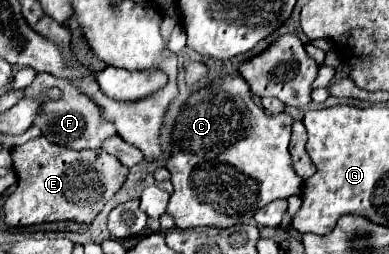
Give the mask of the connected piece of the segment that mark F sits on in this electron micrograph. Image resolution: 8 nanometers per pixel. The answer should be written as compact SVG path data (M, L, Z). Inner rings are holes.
M38 72L34 82L24 90L24 98L42 98L42 108L34 118L34 126L38 126L42 134L54 144L60 144L72 150L84 150L84 148L98 150L106 138L116 134L114 126L102 118L100 108L88 96L78 92L68 80L54 80L54 76L46 76L46 72ZM48 88L58 88L62 96L58 100L50 100L46 96Z

